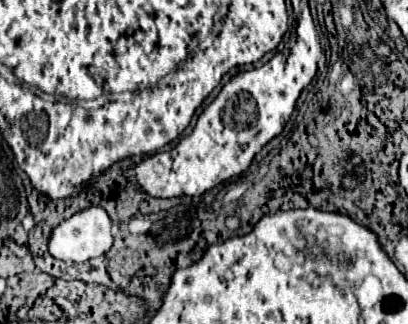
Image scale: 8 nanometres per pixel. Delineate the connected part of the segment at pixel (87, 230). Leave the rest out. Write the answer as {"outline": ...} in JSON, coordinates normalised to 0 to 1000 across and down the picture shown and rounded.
{"outline":[[[245,636],[201,648],[201,654],[181,660],[181,673],[167,673],[162,685],[142,691],[127,710],[127,728],[118,747],[123,784],[132,784],[132,796],[157,802],[157,809],[211,809],[221,796],[260,784],[270,772],[270,759],[275,759],[275,685],[260,660],[260,648]]]}

